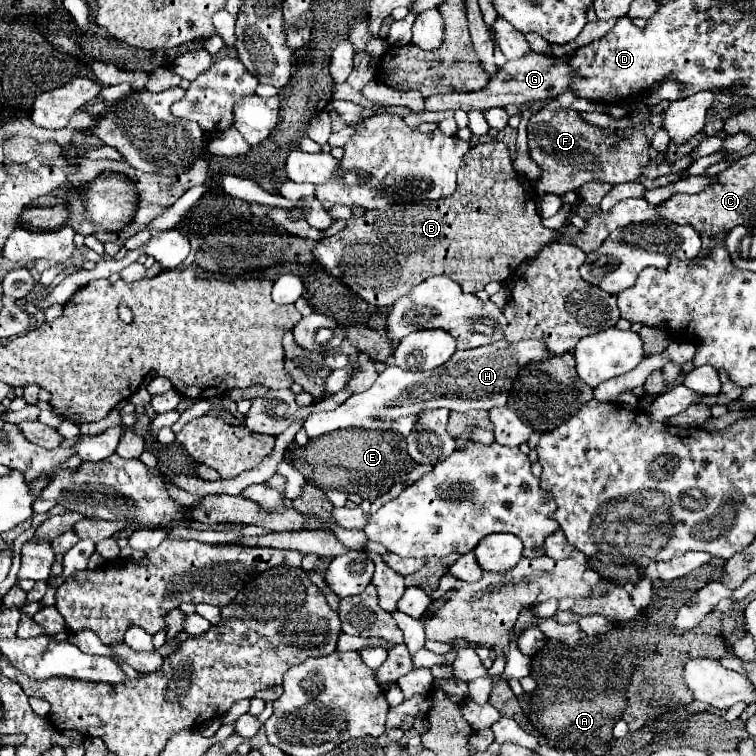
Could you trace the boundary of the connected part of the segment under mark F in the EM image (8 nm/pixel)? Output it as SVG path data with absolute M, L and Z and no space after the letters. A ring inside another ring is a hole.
M550 100L546 108L536 112L528 122L528 150L530 158L544 170L538 180L538 194L566 194L580 188L586 182L600 180L610 184L632 182L642 176L640 170L648 164L650 142L638 132L630 138L618 138L616 134L604 136L598 126L584 122L578 112L560 110L556 100Z

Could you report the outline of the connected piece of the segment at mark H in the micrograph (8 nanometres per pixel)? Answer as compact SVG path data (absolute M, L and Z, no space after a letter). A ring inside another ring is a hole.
M502 338L488 346L480 346L472 350L456 350L456 354L444 366L440 366L440 370L410 372L410 370L400 370L398 366L390 364L380 372L372 388L350 396L344 404L340 404L332 412L312 414L306 420L304 430L310 438L318 438L322 434L342 430L342 428L390 430L396 418L416 414L418 410L448 408L454 412L468 412L472 408L490 410L494 406L506 406L516 374L524 366L532 362L548 362L548 358L552 358L550 350L546 350L544 342L536 338L520 340L514 344Z

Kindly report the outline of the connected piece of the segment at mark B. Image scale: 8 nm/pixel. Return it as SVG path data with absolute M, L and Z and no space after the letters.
M504 142L476 144L462 158L458 170L458 188L452 196L436 202L398 204L384 210L370 210L364 216L352 216L348 226L336 236L320 240L312 254L316 262L332 276L340 278L356 296L372 306L392 306L416 284L430 276L448 276L468 294L476 294L488 282L504 282L508 276L542 246L558 240L558 232L544 228L536 210L534 186L512 168L512 158Z

